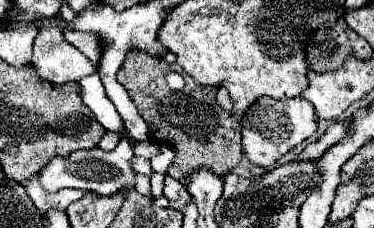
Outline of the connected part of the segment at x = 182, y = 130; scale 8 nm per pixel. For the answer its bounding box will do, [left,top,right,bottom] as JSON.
[117,52,241,182]

